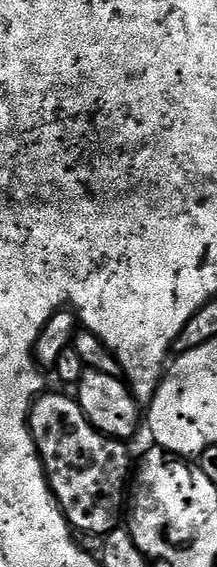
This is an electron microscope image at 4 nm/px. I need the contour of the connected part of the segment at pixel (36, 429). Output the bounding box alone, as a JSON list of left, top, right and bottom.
[28,393,134,534]

